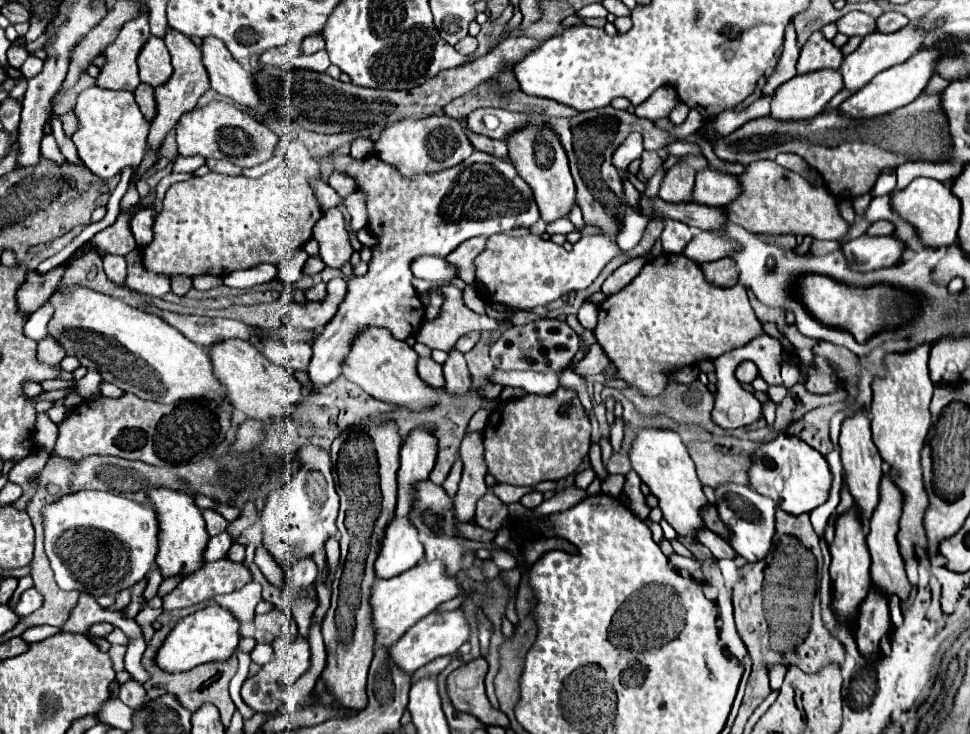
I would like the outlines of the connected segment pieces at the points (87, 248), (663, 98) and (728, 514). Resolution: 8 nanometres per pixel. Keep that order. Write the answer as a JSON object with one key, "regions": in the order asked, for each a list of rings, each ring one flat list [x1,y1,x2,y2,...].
{"regions":[[[132,207,130,211,120,211,116,223,110,225,110,227,106,227,104,231,96,233,90,241,86,241,76,251,76,255,98,253,98,251,114,253,114,255,128,255,136,247,134,235,130,231,130,221,132,221,134,213,136,213,136,207]],[[660,87,644,103,640,103,634,113,638,117,646,117,650,121,656,121,656,119,668,117,668,113,674,109,676,103,678,103,676,91,672,87]],[[724,483,724,485,716,487,714,493,718,497,718,503,716,503,718,515,720,515,722,523,730,529,728,543,732,545,732,549,750,563,762,561,772,547,772,535,774,535,776,505,772,503,772,499,762,497,752,487,738,485,738,483]]]}

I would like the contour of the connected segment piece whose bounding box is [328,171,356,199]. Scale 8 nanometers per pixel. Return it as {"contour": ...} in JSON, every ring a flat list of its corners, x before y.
{"contour":[[332,171,328,183,330,183,330,187,332,187,342,199,348,197,350,193,354,193,354,189,356,189,356,185,352,185,352,179,350,179,350,177,344,177,344,173,336,173,336,171]]}

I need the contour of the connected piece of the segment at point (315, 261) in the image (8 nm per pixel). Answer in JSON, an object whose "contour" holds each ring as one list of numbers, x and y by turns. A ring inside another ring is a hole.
{"contour":[[320,255,308,257,308,261,306,261,306,265,304,265,304,273,306,273,306,275,314,275,314,273,320,273,324,267,326,267,326,265,324,265,324,261,320,259]]}

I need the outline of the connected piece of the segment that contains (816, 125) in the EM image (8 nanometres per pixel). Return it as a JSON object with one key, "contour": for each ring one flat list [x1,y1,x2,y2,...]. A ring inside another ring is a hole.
{"contour":[[920,95,910,105,890,113,890,117,880,117,880,121,844,121,844,117,836,117,834,109,808,121,770,121,770,117,760,117,726,137,712,139,716,157,726,163,750,165,760,159,774,159,778,153,796,153,824,177,824,185,836,199,856,199,870,193,882,169,898,167,904,161,946,159,950,145,952,139,938,95]]}

